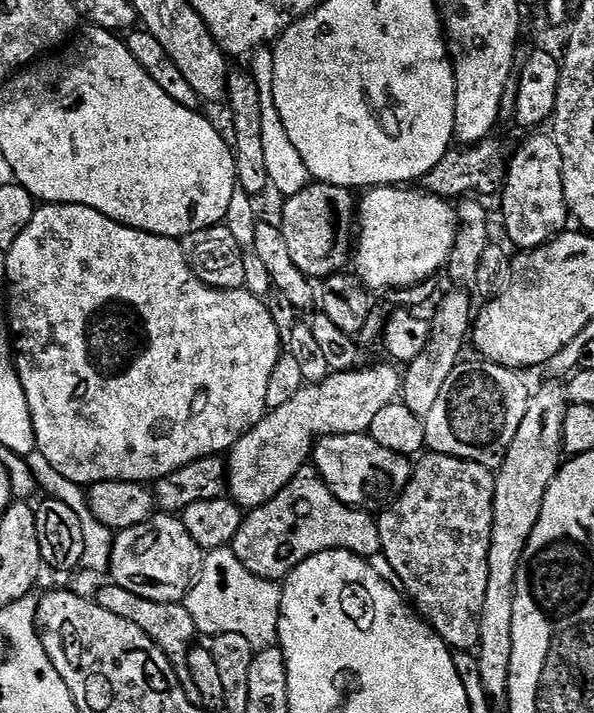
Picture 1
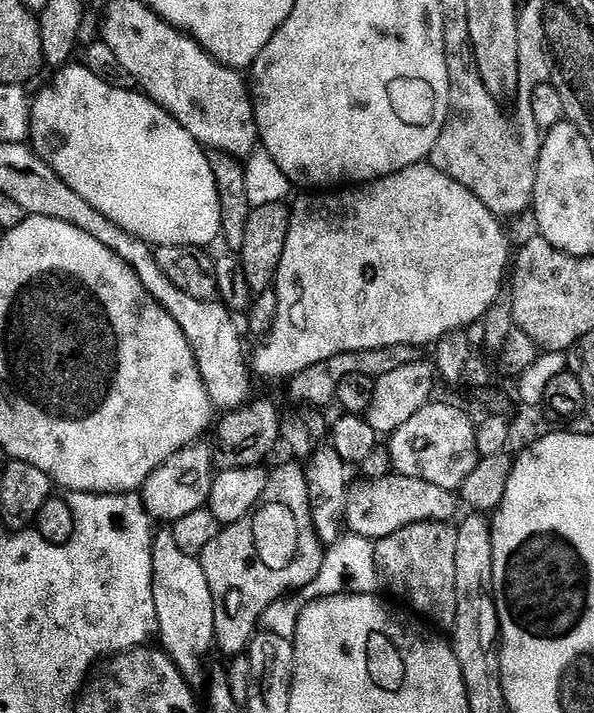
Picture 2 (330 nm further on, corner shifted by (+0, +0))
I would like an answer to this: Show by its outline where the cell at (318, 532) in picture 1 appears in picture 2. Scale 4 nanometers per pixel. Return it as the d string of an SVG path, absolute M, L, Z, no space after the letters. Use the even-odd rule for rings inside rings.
M291 462L292 464L280 464L275 469L274 467L269 471L268 481L266 482L266 488L262 494L259 502L257 502L255 508L249 512L246 518L242 518L238 522L221 527L220 533L215 536L208 545L200 551L199 562L202 566L202 570L206 574L206 582L210 586L210 594L212 595L212 601L216 609L214 610L214 630L216 631L214 640L226 655L232 656L235 652L243 653L249 640L252 639L254 632L248 627L252 623L259 621L263 617L264 612L268 607L276 600L284 600L289 594L287 592L294 593L297 590L304 588L319 572L319 568L322 566L325 549L322 547L319 538L316 536L315 528L311 522L310 512L310 499L307 498L307 478L305 476L305 469L301 467L299 463Z

